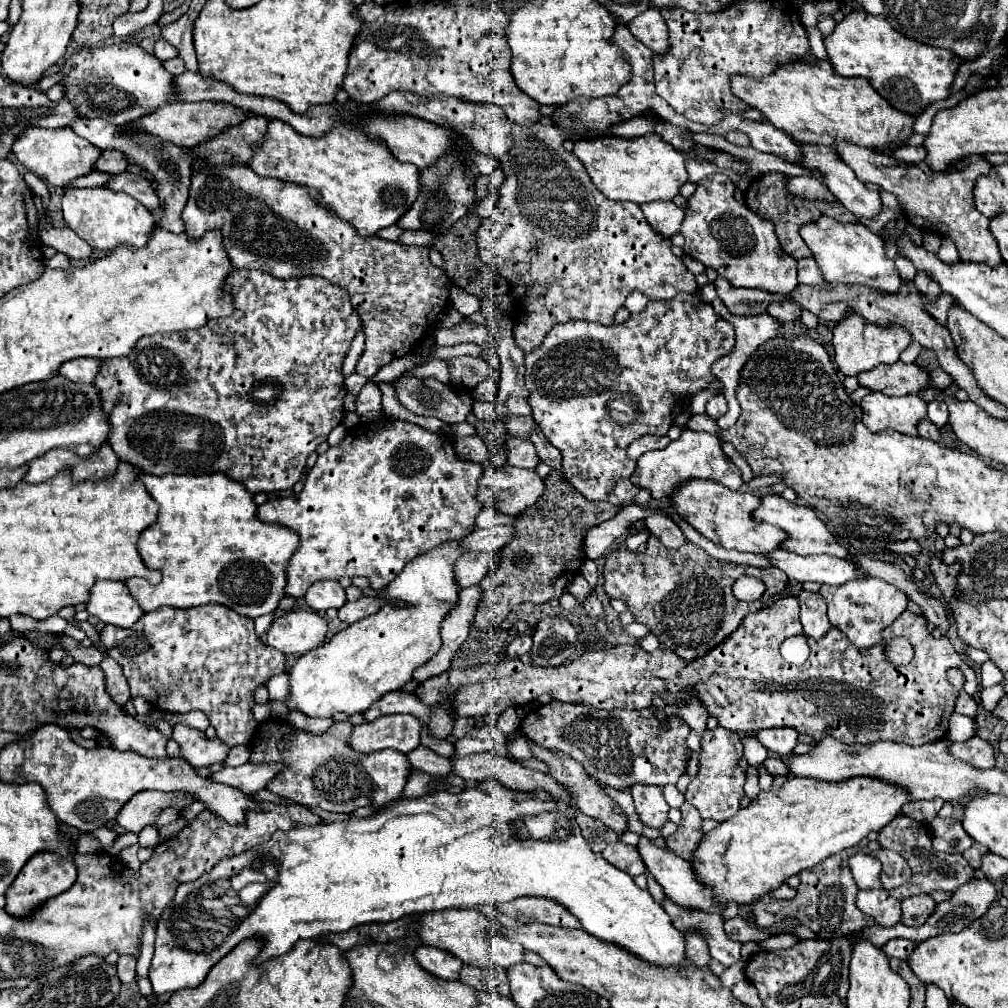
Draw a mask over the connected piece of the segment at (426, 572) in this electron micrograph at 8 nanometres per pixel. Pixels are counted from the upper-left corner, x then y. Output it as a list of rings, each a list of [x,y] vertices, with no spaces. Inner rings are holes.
[[[455,539],[455,541],[445,541],[443,545],[437,545],[435,549],[411,559],[405,565],[405,569],[399,573],[399,577],[395,577],[395,581],[391,581],[391,585],[387,585],[383,591],[379,591],[377,597],[383,599],[385,605],[373,617],[363,617],[357,623],[351,623],[343,631],[335,633],[331,637],[331,641],[323,643],[321,647],[317,647],[297,659],[297,663],[289,671],[291,695],[283,703],[271,701],[271,713],[275,717],[285,717],[285,713],[289,709],[297,709],[309,717],[331,717],[333,713],[339,713],[339,711],[349,713],[349,715],[363,713],[381,695],[385,695],[389,691],[403,689],[409,681],[413,681],[413,671],[417,667],[425,665],[439,651],[441,623],[459,603],[461,589],[455,581],[453,569],[455,569],[455,559],[463,557],[465,553],[467,553],[467,549],[463,549],[463,539]],[[393,599],[405,603],[405,607],[393,605]]]

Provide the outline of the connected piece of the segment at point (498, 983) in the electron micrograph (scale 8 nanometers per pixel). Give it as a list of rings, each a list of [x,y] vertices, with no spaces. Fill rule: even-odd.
[[[463,965],[459,981],[477,987],[483,991],[495,989],[499,995],[509,995],[509,981],[507,981],[507,971],[501,967],[491,967],[491,969],[477,969],[471,965]]]

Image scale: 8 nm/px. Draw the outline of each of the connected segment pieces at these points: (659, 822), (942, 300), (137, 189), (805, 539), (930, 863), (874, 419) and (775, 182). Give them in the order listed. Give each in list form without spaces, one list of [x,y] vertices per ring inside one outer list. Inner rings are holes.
[[[633,785],[631,795],[635,801],[635,811],[637,811],[643,825],[661,829],[669,821],[667,819],[669,805],[663,799],[661,787],[657,787],[657,785]]]
[[[941,293],[935,301],[923,297],[923,307],[927,309],[927,313],[931,313],[931,317],[935,317],[935,321],[939,321],[941,325],[947,325],[947,311],[951,307],[959,305],[959,301],[955,301],[955,297],[951,297],[949,293]]]
[[[125,171],[121,175],[115,175],[107,183],[107,187],[113,189],[113,191],[125,191],[133,199],[137,199],[141,205],[145,205],[151,213],[163,211],[163,201],[159,199],[159,195],[151,187],[151,183],[147,179],[143,179],[143,177],[139,177],[139,175],[133,175],[133,173]]]
[[[769,495],[763,497],[761,507],[753,513],[755,521],[761,523],[771,523],[781,527],[783,531],[789,533],[789,539],[783,543],[783,549],[797,553],[797,555],[817,555],[817,553],[825,553],[825,555],[833,555],[833,557],[849,557],[849,549],[845,549],[835,537],[833,533],[827,529],[827,525],[817,517],[817,513],[809,507],[799,507],[797,503],[789,503],[779,495]]]
[[[899,815],[899,817],[895,817],[895,821],[891,821],[887,827],[883,827],[877,841],[879,841],[881,849],[897,851],[909,863],[913,875],[911,875],[911,881],[905,885],[909,885],[913,895],[923,895],[923,893],[931,895],[933,891],[953,893],[955,889],[959,889],[959,885],[965,885],[967,881],[975,879],[975,871],[971,869],[971,865],[967,865],[963,855],[945,855],[941,851],[935,851],[931,845],[931,835],[929,835],[927,825],[915,821],[907,815]]]
[[[869,393],[861,403],[863,423],[871,433],[895,429],[909,437],[919,437],[917,425],[927,417],[927,403],[917,397],[887,397],[883,393]]]
[[[767,173],[767,175],[757,177],[749,185],[749,189],[745,191],[745,201],[747,201],[747,207],[753,213],[759,213],[759,217],[767,217],[769,221],[773,221],[775,235],[779,237],[779,243],[783,243],[783,251],[789,253],[791,257],[795,257],[795,259],[811,259],[811,251],[807,249],[807,243],[799,237],[799,229],[803,225],[811,223],[811,221],[817,221],[821,215],[835,217],[835,219],[839,219],[843,223],[855,223],[857,221],[857,217],[839,203],[835,207],[835,205],[829,205],[829,203],[823,203],[823,201],[803,201],[803,199],[793,197],[791,193],[787,193],[783,179],[785,177],[781,173]]]

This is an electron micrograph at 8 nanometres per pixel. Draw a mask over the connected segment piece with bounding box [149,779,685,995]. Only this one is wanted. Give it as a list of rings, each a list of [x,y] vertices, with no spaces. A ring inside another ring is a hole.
[[[489,779],[487,791],[481,787],[465,789],[461,793],[439,791],[435,795],[423,795],[419,799],[399,799],[367,819],[347,819],[341,823],[323,823],[315,827],[295,827],[293,831],[277,831],[267,843],[261,843],[243,855],[223,859],[215,865],[215,869],[205,873],[205,877],[179,885],[173,905],[163,913],[163,919],[157,923],[155,955],[149,967],[153,991],[161,995],[201,985],[209,969],[237,943],[249,937],[265,939],[259,961],[267,961],[269,957],[279,957],[291,951],[293,945],[301,939],[349,931],[363,923],[389,923],[401,919],[403,915],[441,911],[451,907],[463,909],[477,905],[499,905],[525,895],[551,897],[559,901],[581,921],[587,933],[617,943],[649,963],[663,967],[681,965],[685,943],[681,933],[671,925],[671,917],[663,913],[661,905],[653,901],[649,891],[643,891],[635,885],[631,875],[619,871],[601,855],[593,853],[579,831],[573,831],[563,841],[535,841],[529,837],[525,829],[525,817],[559,811],[567,817],[575,817],[575,811],[569,805],[557,805],[547,793],[511,791],[503,787],[497,779]],[[265,855],[275,857],[277,881],[249,913],[243,915],[241,907],[225,907],[219,911],[205,909],[201,887],[213,885],[217,879],[231,879],[241,869],[249,867],[257,857]],[[191,939],[199,939],[207,951],[187,951],[187,941]]]

